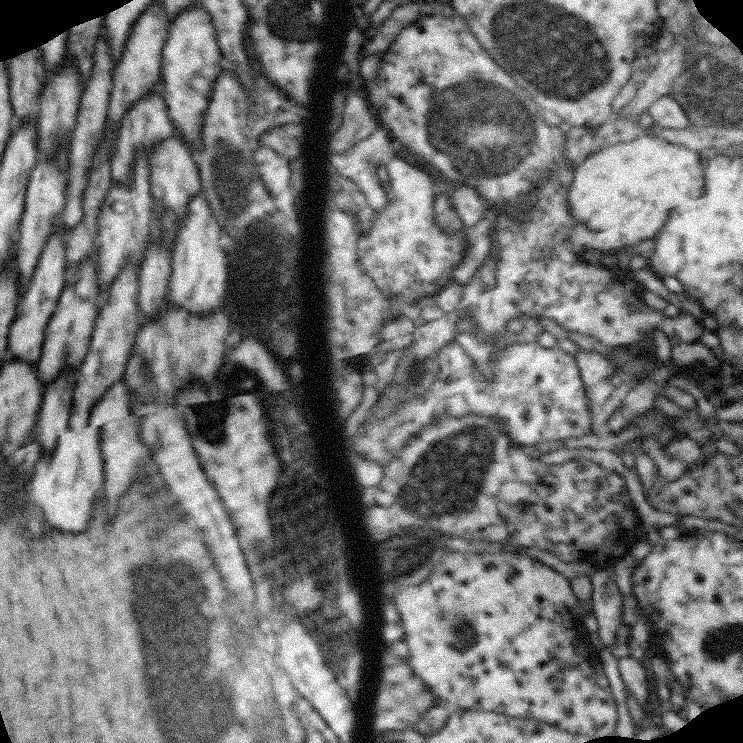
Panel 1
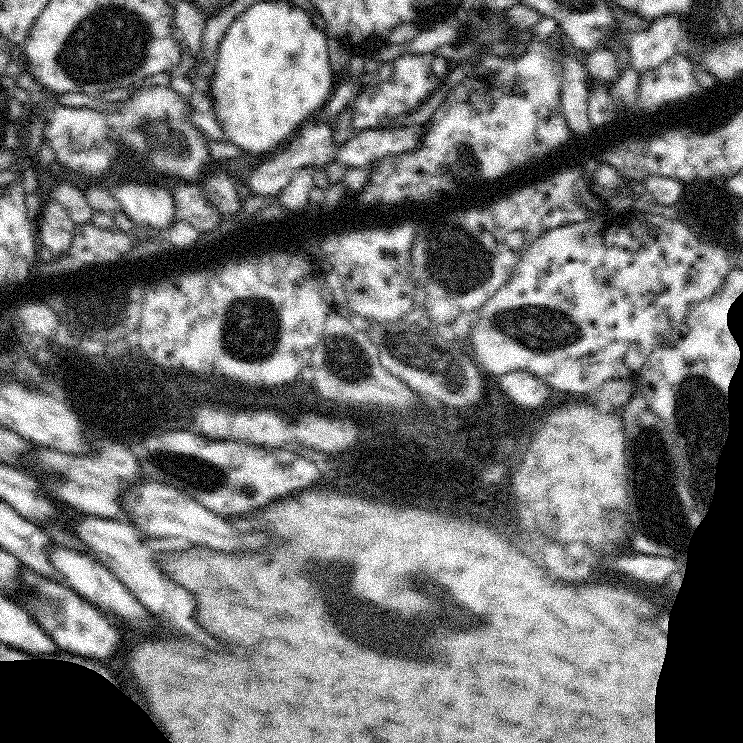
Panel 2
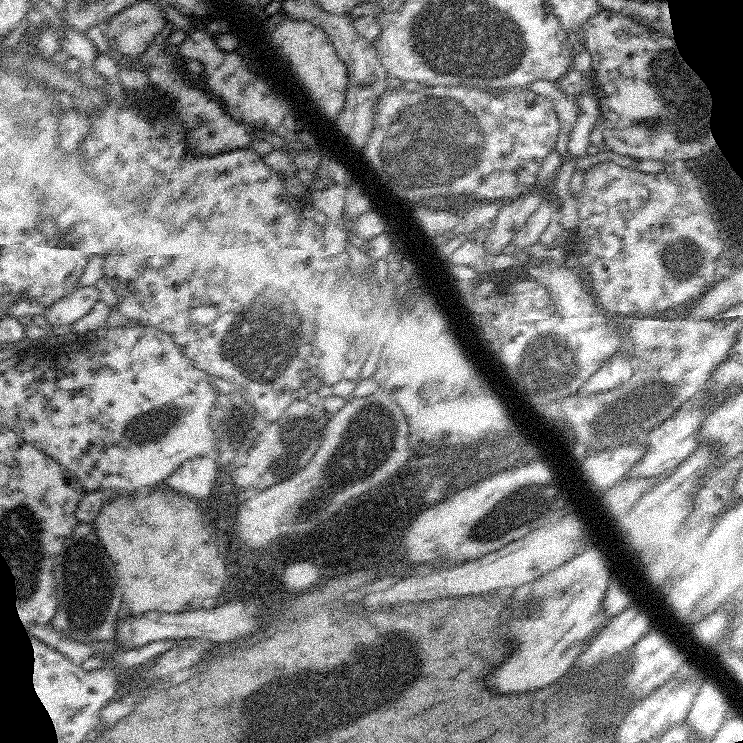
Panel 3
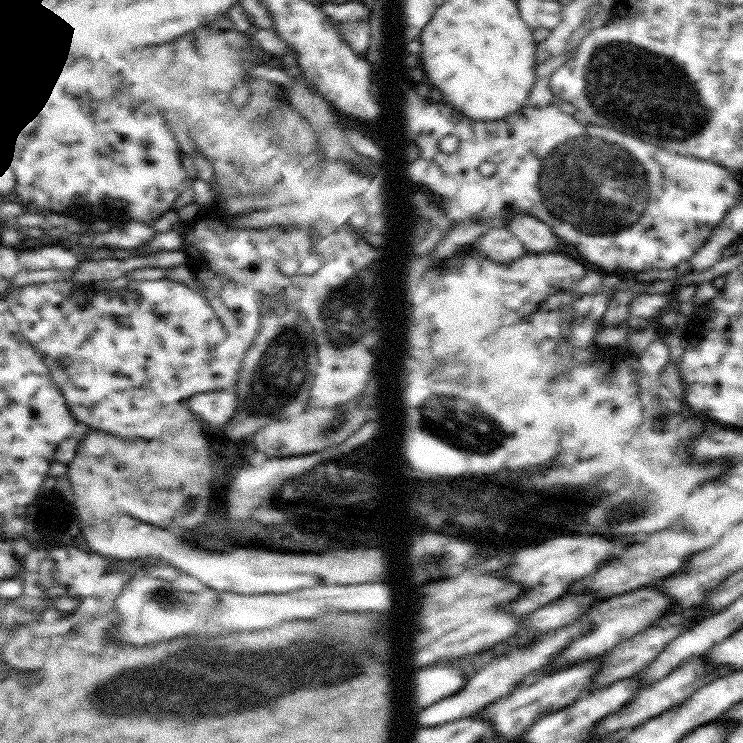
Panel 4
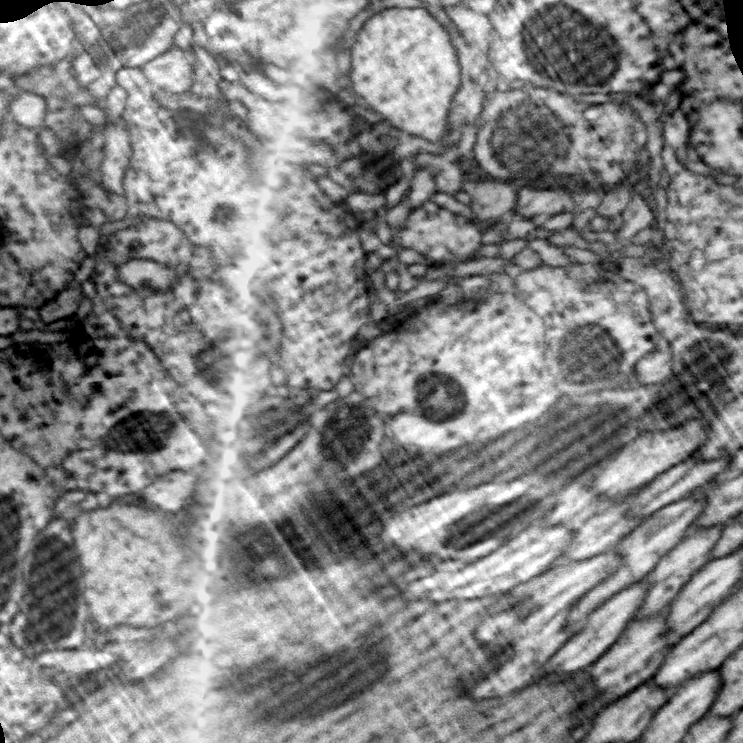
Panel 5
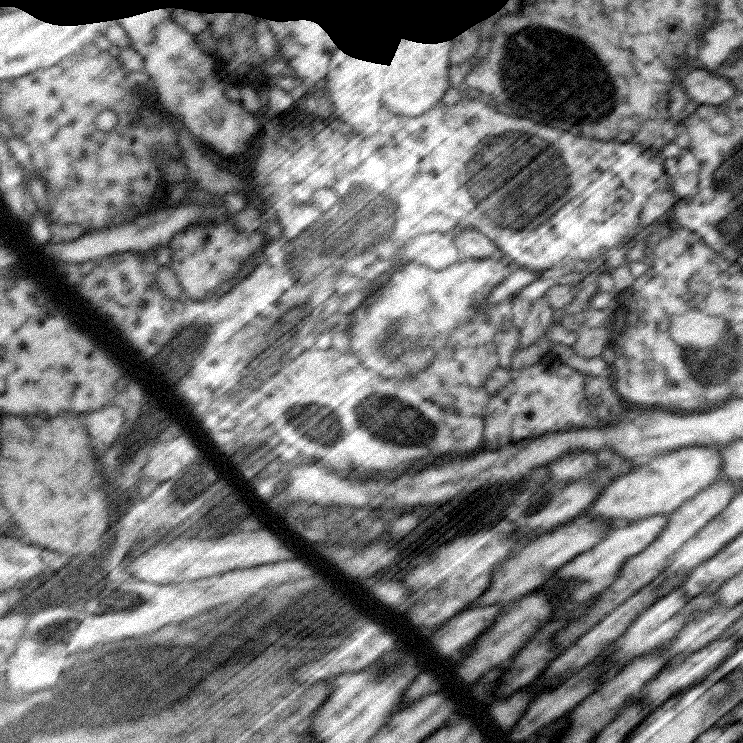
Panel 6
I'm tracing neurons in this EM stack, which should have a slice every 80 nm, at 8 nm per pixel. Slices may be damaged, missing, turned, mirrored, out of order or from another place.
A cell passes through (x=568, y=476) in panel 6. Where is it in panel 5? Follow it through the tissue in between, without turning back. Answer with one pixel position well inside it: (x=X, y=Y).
(x=657, y=365)

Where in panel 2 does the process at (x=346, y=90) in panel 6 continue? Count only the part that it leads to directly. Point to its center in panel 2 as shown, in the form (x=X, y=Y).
(x=273, y=65)

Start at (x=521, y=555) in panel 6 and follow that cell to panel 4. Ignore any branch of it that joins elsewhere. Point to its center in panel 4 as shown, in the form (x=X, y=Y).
(x=665, y=552)

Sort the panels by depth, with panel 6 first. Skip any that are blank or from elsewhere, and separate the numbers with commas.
6, 4, 1, 3, 5, 2

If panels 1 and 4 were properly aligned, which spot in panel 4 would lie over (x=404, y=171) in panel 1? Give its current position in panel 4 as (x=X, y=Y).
(x=578, y=264)

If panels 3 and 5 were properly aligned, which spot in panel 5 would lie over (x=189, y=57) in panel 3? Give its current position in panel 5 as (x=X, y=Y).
(x=229, y=97)

